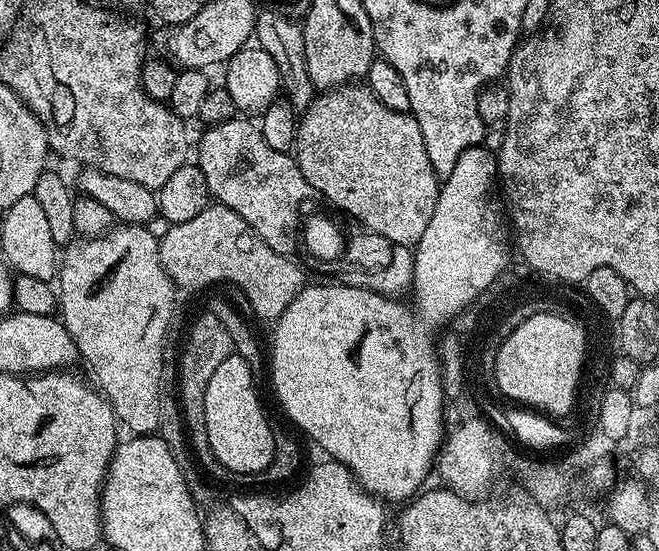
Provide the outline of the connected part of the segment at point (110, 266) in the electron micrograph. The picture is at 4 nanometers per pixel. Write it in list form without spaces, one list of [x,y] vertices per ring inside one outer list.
[[[125,224],[123,226],[113,226],[108,232],[101,236],[89,236],[77,239],[63,249],[58,260],[58,316],[64,321],[66,330],[70,338],[74,338],[76,351],[79,359],[88,363],[88,368],[92,371],[91,379],[95,387],[104,393],[111,406],[112,412],[116,415],[117,421],[129,428],[129,433],[146,436],[157,431],[160,424],[160,379],[164,376],[164,335],[168,332],[168,323],[172,320],[172,311],[176,308],[176,295],[178,289],[172,283],[172,279],[166,274],[166,270],[160,261],[160,241],[157,233],[152,233],[153,229],[148,226],[137,226]]]

